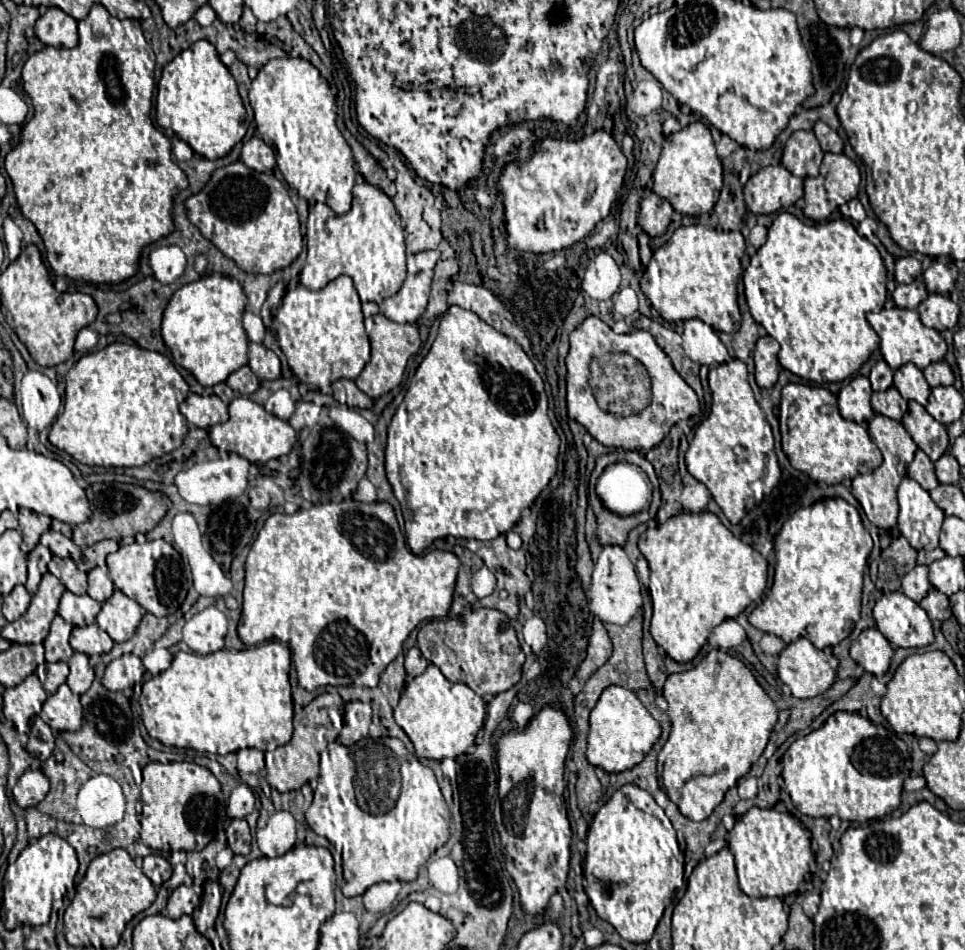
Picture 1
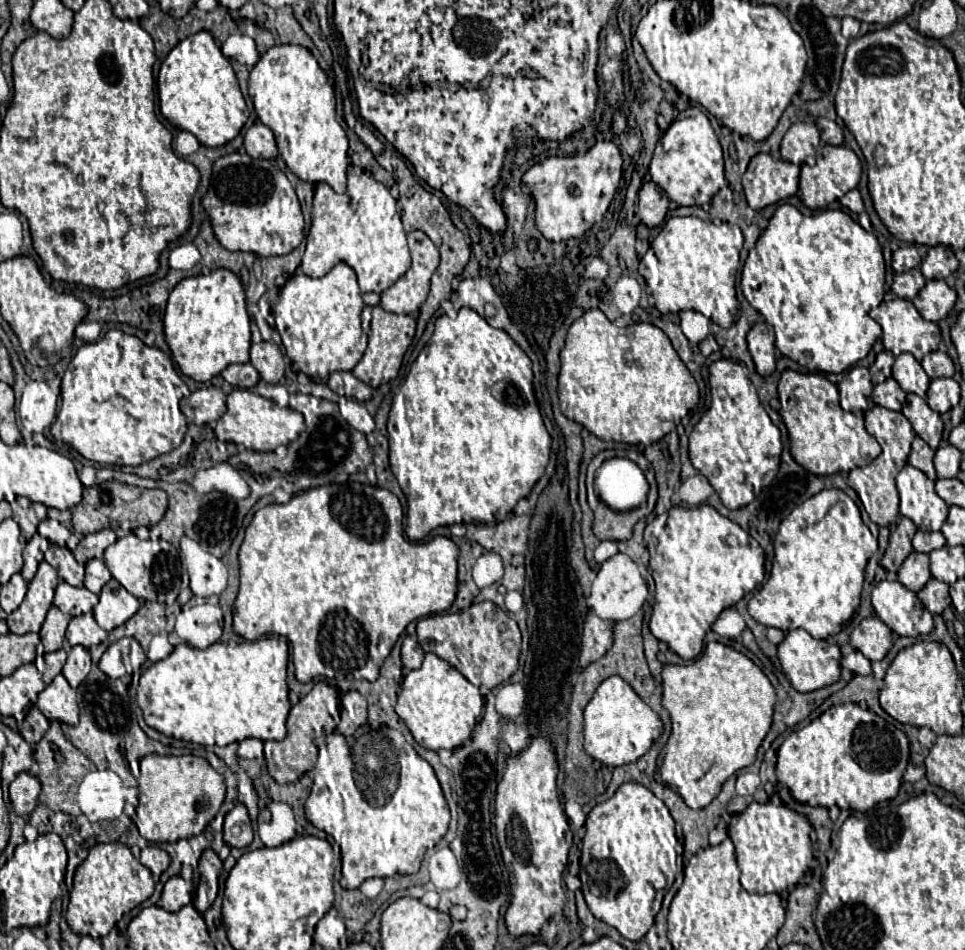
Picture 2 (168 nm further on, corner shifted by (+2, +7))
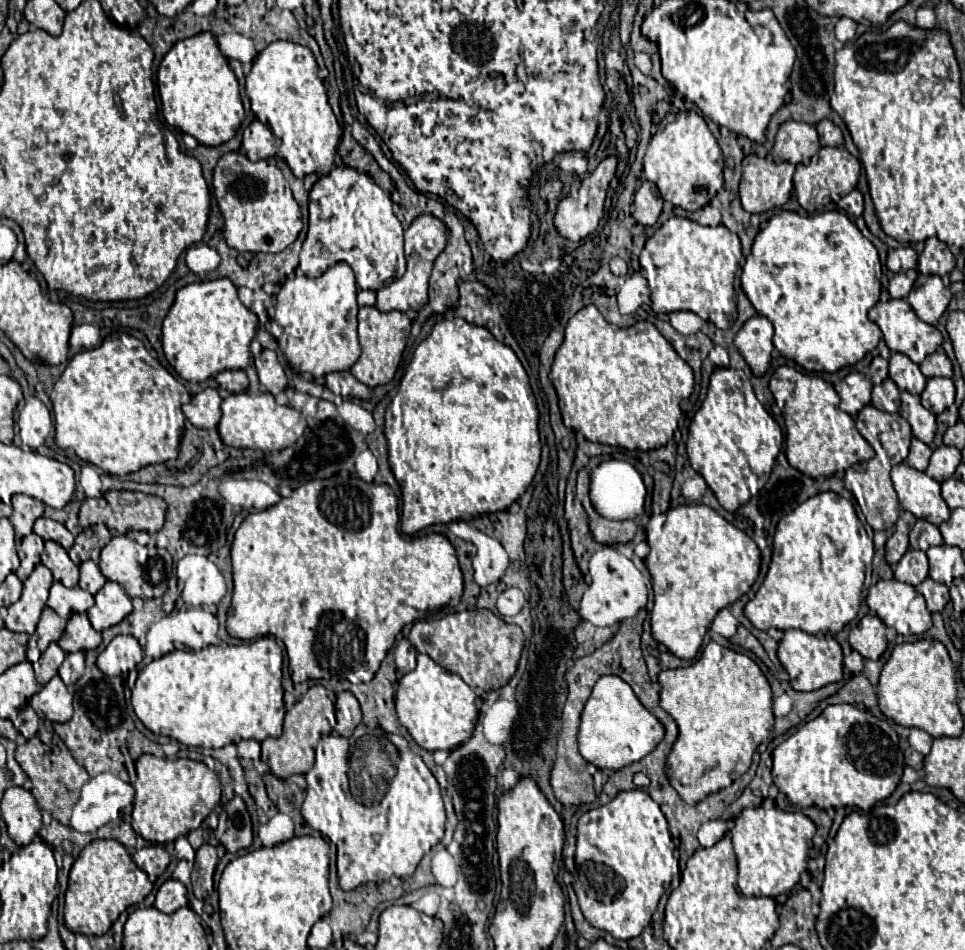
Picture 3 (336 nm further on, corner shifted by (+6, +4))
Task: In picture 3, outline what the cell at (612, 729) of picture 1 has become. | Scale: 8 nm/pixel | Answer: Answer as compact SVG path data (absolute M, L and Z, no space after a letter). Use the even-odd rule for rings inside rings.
M601 676L585 702L579 726L581 756L601 770L619 770L647 756L663 738L663 724L643 708L635 692L619 676Z

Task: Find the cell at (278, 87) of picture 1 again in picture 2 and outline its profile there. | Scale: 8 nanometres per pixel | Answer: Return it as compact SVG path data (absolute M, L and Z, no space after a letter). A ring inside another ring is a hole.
M273 45L251 69L249 97L253 97L261 123L273 131L287 167L303 181L325 181L343 193L349 167L347 135L335 119L334 89L311 51L301 45Z

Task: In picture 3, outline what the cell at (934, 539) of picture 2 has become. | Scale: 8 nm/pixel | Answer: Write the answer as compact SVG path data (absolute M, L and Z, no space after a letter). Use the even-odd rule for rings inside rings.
M917 520L917 524L913 526L911 534L909 534L909 546L913 550L921 550L925 552L931 546L941 546L943 544L943 536L939 532L939 528L927 520Z

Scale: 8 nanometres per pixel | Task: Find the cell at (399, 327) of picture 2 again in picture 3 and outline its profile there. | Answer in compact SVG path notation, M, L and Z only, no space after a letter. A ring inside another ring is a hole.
M375 306L360 307L358 311L358 339L361 347L359 360L351 368L351 374L367 384L369 388L375 388L379 384L387 384L393 380L395 370L401 362L401 354L407 344L407 336L411 332L411 320L403 312L379 312Z

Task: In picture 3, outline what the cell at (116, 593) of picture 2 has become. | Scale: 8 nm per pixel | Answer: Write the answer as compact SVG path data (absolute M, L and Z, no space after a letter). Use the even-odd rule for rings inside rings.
M107 582L95 594L95 606L87 610L87 616L93 628L103 632L105 628L119 624L131 610L131 598L125 594L125 590L115 582Z

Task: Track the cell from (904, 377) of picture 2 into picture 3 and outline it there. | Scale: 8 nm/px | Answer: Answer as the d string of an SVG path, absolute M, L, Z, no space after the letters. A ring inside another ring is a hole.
M891 354L889 358L889 378L897 384L897 388L903 392L913 392L913 394L921 394L925 388L925 376L921 374L919 366L909 360L905 354Z

